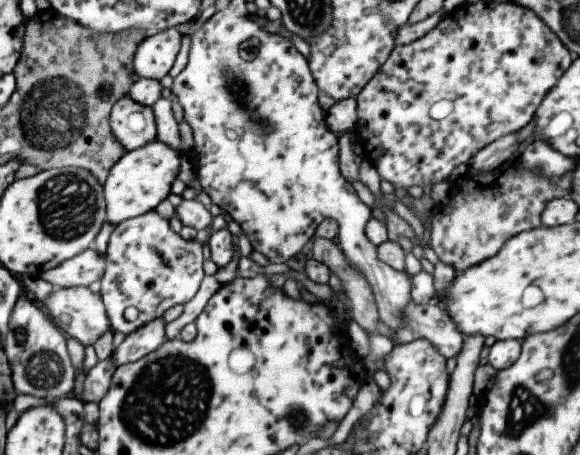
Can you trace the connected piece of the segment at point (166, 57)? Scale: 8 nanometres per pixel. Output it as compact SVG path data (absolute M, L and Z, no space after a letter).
M168 28L146 37L134 53L133 66L139 77L161 81L172 68L184 30Z

